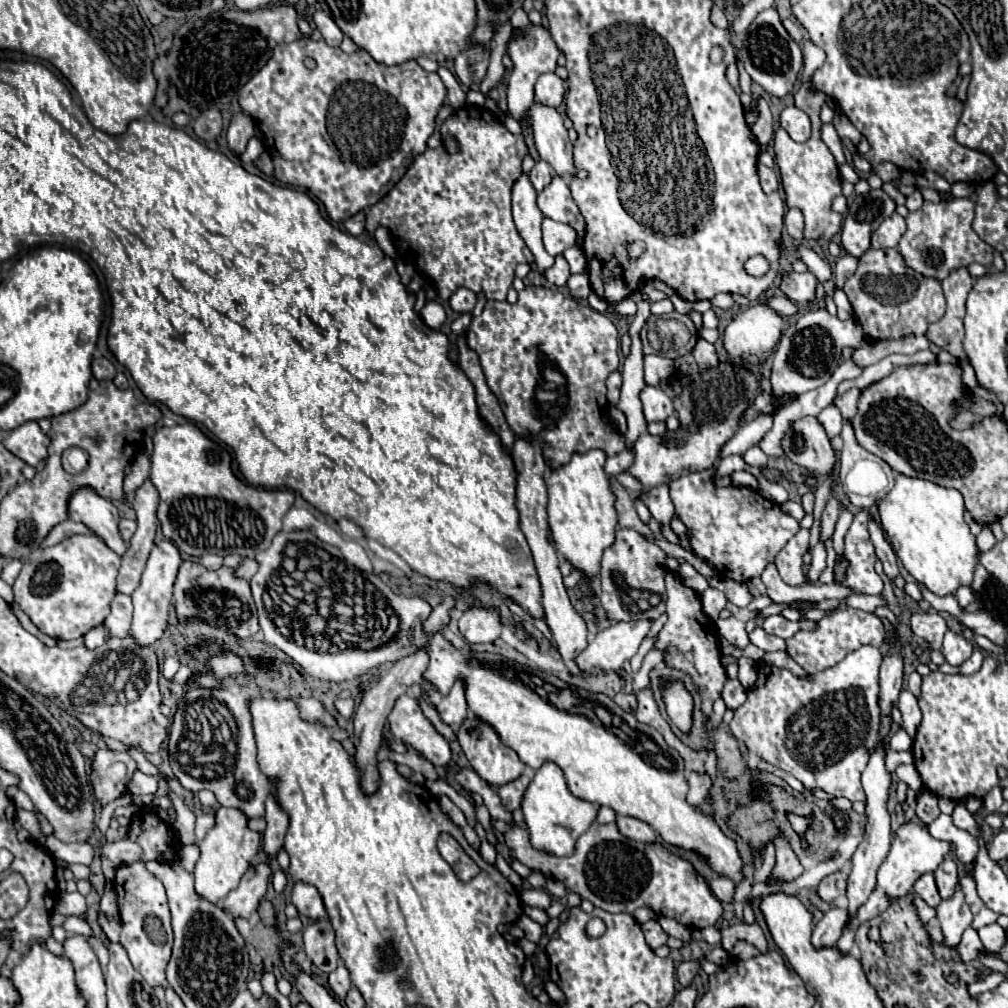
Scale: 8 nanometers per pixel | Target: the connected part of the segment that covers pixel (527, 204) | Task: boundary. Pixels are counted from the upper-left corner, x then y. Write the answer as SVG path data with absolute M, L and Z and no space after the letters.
M524 171L512 185L512 215L518 233L526 241L528 249L534 253L538 271L544 273L544 269L554 263L554 257L548 255L542 245L542 211L536 205L536 189L530 185L530 179Z

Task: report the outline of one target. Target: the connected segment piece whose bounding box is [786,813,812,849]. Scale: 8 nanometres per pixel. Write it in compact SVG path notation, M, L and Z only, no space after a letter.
M786 813L786 819L790 821L792 829L800 835L802 839L802 849L808 849L808 843L806 843L806 829L812 825L812 817L810 815L796 815L796 813Z

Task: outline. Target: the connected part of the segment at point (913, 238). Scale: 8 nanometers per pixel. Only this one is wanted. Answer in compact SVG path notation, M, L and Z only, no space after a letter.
M944 199L940 203L924 201L918 211L906 215L908 229L898 243L898 251L902 253L908 267L938 281L946 279L950 271L958 267L968 267L974 261L988 267L992 265L992 247L976 235L976 231L972 229L972 219L972 199Z

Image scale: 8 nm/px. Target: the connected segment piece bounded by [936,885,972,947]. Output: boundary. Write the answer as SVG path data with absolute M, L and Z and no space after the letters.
M956 885L954 897L942 899L940 905L936 907L940 925L942 925L942 933L946 937L946 945L954 947L960 943L964 929L968 929L972 925L972 911L964 901L964 893L960 889L960 885Z

